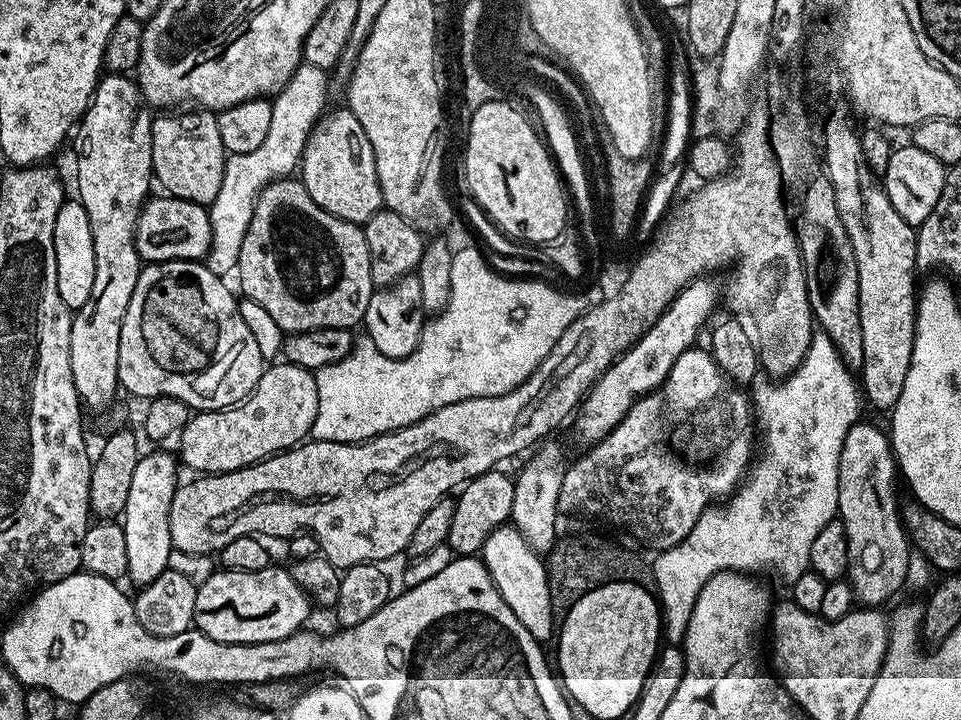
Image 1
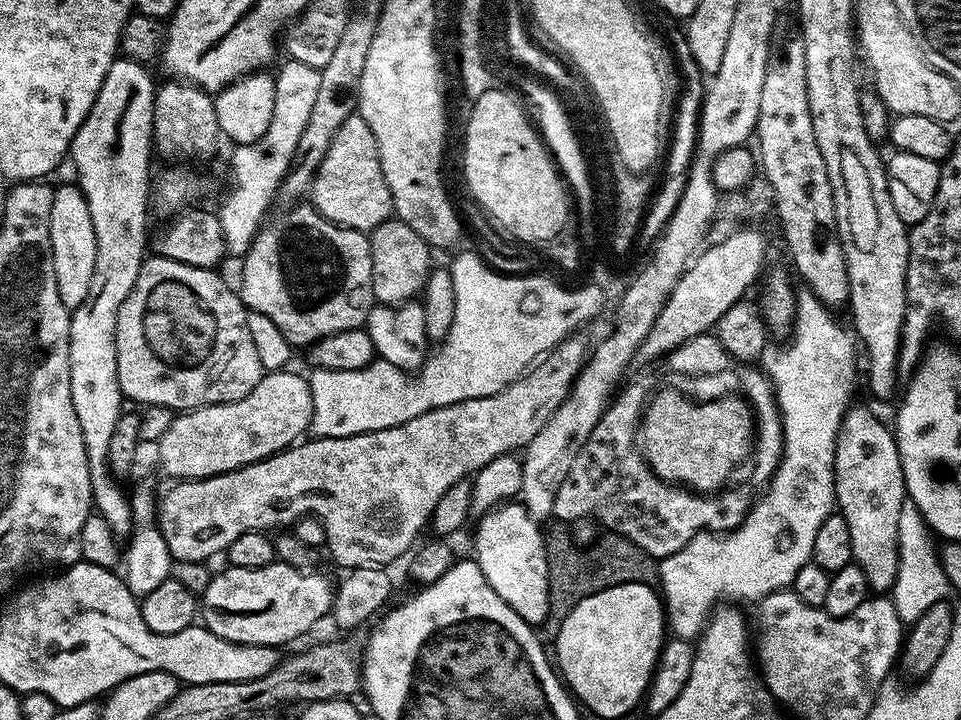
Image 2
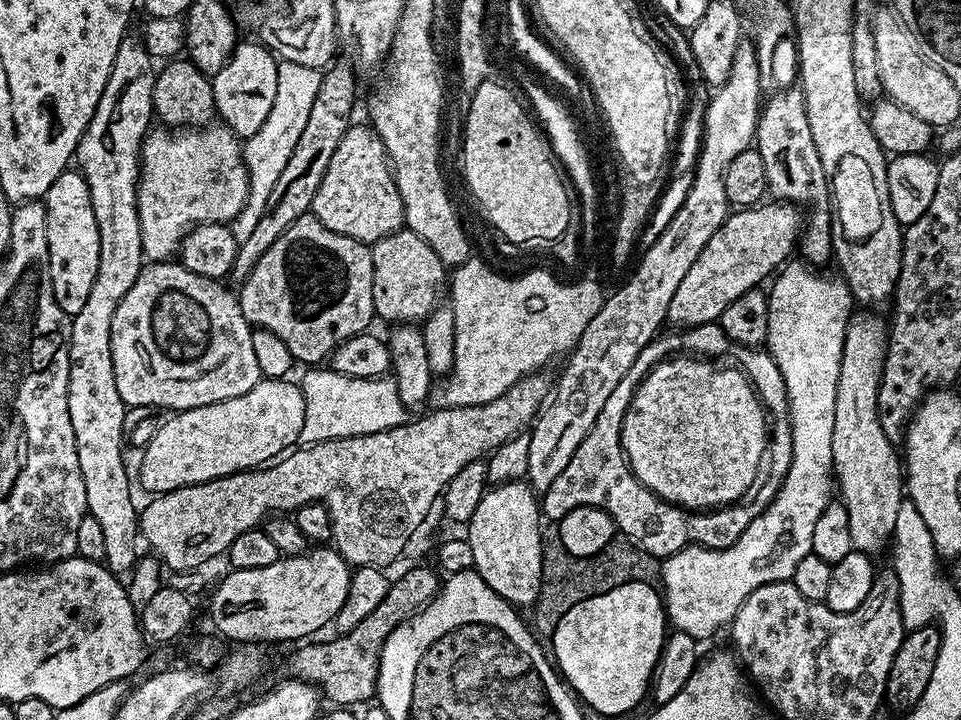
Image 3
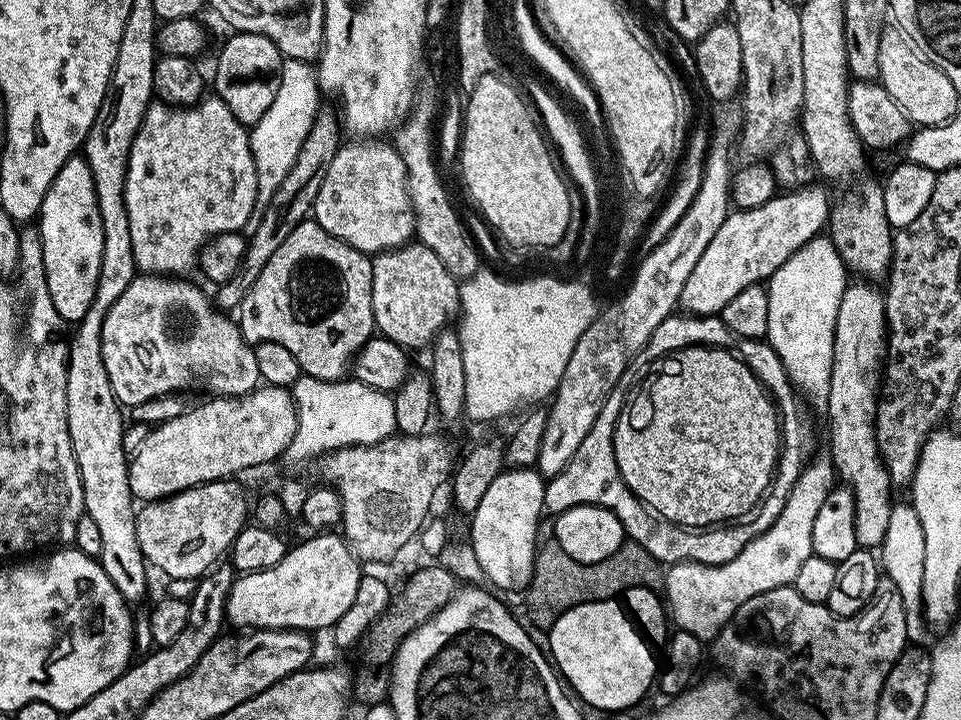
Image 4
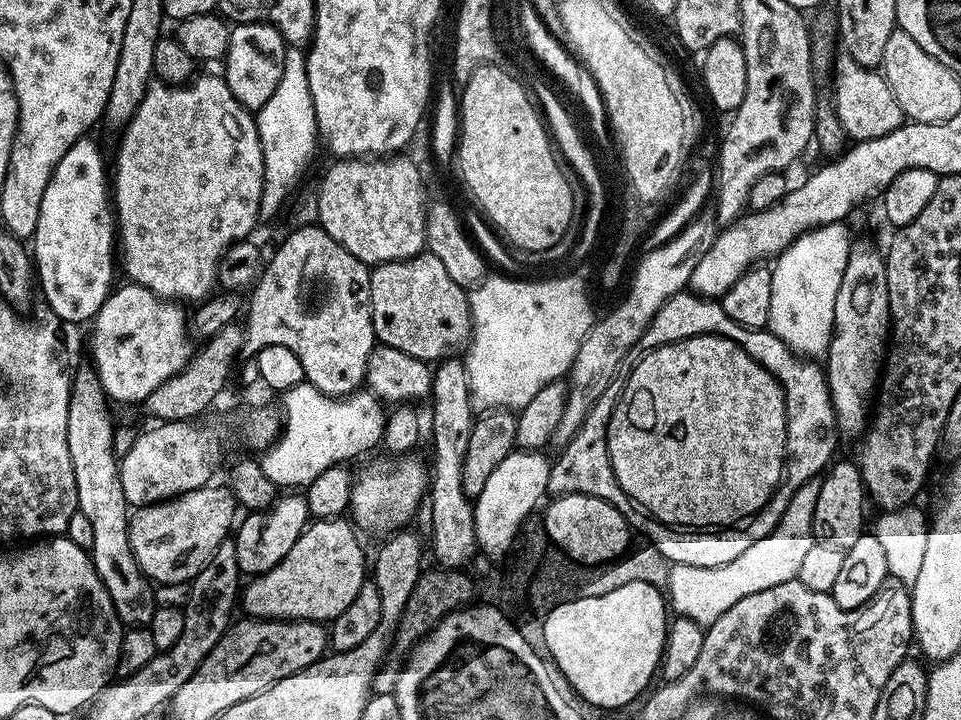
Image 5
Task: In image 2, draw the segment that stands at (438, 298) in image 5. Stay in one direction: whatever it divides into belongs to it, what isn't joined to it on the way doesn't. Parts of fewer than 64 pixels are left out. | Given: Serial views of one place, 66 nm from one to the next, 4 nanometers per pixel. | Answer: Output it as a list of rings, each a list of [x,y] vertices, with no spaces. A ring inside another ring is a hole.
[[[398,219],[382,222],[372,229],[368,236],[370,258],[372,259],[372,298],[376,304],[407,304],[415,300],[424,291],[428,273],[434,267],[433,249],[428,247],[406,222]]]

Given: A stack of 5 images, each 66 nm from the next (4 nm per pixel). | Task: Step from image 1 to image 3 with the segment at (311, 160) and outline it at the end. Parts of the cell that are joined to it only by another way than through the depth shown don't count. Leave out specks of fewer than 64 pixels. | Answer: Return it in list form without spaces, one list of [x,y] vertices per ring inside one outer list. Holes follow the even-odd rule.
[[[367,123],[359,124],[348,128],[342,142],[338,142],[338,150],[334,150],[334,158],[330,158],[326,174],[322,174],[322,186],[314,194],[310,212],[326,230],[371,246],[405,227],[404,207],[382,138]]]

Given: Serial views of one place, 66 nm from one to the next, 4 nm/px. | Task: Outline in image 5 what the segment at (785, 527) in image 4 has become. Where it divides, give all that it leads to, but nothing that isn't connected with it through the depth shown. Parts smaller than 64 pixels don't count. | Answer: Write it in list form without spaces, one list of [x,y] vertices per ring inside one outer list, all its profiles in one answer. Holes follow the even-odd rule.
[[[819,479],[802,485],[794,498],[790,498],[790,506],[786,506],[782,522],[778,522],[778,526],[774,526],[774,530],[766,534],[766,538],[758,538],[754,546],[749,546],[742,554],[738,554],[734,562],[726,562],[726,566],[717,568],[671,565],[666,589],[671,611],[676,616],[685,616],[707,626],[718,622],[718,618],[722,618],[722,614],[726,614],[726,610],[730,610],[734,602],[742,602],[742,598],[750,598],[750,594],[758,594],[758,590],[770,590],[770,586],[795,580],[804,555],[814,543],[812,523],[819,489]]]

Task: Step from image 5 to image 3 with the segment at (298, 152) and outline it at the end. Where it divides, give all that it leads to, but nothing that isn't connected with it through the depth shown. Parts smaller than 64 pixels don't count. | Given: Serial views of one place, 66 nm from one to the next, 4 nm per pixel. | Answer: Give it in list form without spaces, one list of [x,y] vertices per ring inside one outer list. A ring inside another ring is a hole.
[[[280,60],[278,63],[278,95],[274,98],[274,106],[258,134],[247,137],[242,144],[244,165],[248,171],[248,197],[240,213],[230,221],[232,233],[239,244],[246,242],[246,238],[254,234],[254,226],[258,223],[258,218],[262,218],[266,198],[270,198],[270,190],[274,190],[278,174],[282,174],[290,154],[294,154],[298,138],[302,138],[302,129],[310,119],[314,97],[318,95],[321,75],[321,69],[298,66],[298,62]]]

